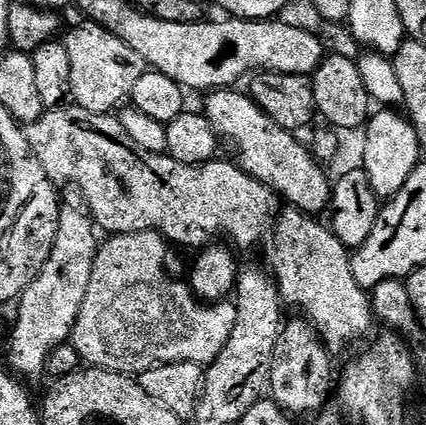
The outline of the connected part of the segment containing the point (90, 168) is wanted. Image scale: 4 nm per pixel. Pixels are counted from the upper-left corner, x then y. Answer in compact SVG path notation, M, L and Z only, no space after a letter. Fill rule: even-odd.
M60 106L54 110L44 111L38 118L32 119L25 128L27 145L31 147L31 153L35 156L35 161L45 170L45 174L50 178L52 184L56 186L72 184L72 186L87 199L88 209L86 208L86 211L89 213L90 219L94 221L94 223L96 220L96 222L107 231L107 234L122 234L124 232L162 234L172 245L184 244L187 248L195 248L194 250L202 249L204 246L210 245L212 242L223 238L219 236L228 236L239 248L255 248L259 243L263 243L263 256L267 259L268 264L266 267L269 269L275 286L279 290L280 301L282 301L288 309L290 309L290 307L296 308L297 311L304 312L304 314L307 315L303 315L306 323L319 334L329 353L336 354L336 352L341 351L342 348L349 347L354 340L361 339L371 324L373 325L371 301L368 293L357 282L357 278L353 278L349 249L333 235L330 227L328 227L326 223L318 224L319 220L316 219L314 215L307 215L292 206L284 207L284 212L279 216L279 205L281 205L279 196L260 181L251 177L249 173L243 171L238 163L232 162L232 164L230 164L227 160L216 158L207 161L206 164L182 164L162 152L151 153L149 150L142 149L141 146L133 142L133 139L125 132L125 127L121 126L118 115L108 114L106 112L90 112L78 106L67 107L68 106Z

